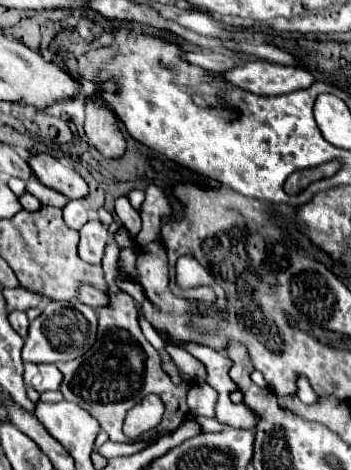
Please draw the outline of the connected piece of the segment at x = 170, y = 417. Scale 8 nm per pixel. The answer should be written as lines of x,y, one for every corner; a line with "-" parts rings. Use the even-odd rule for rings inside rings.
107,288
105,294
109,298
109,304
97,308
99,330
93,348
85,352
81,358
75,358
73,362
57,364
57,368
63,372
61,392
65,400
85,408
109,434
109,440
133,442
123,434
123,420
137,402
141,402
149,394
157,394
165,404
165,414
161,424
151,430
151,436
157,430
177,430
185,418
185,412
189,412
185,398
191,386
191,378
183,374
187,384
175,386
161,368
159,352
147,342
139,328
135,300
121,290
113,292
111,288

